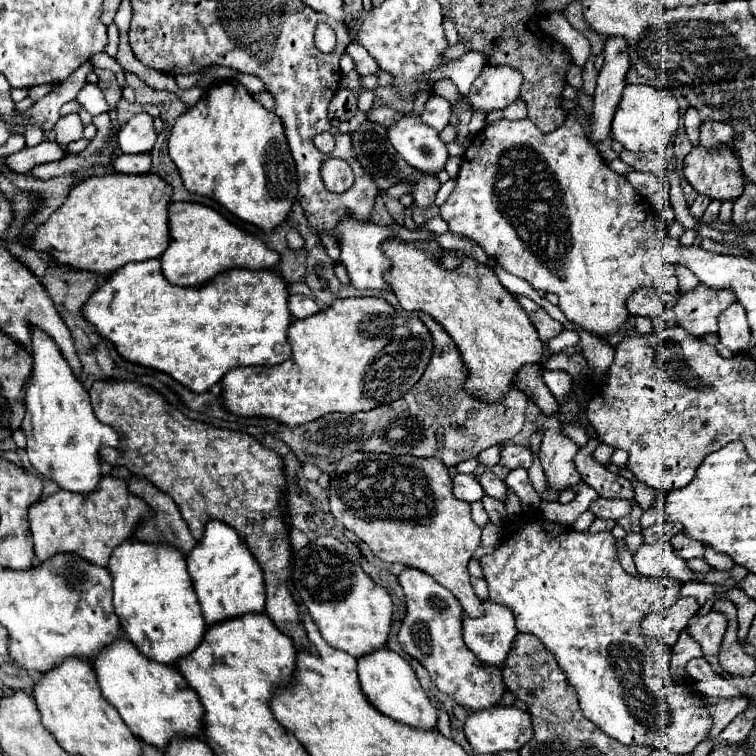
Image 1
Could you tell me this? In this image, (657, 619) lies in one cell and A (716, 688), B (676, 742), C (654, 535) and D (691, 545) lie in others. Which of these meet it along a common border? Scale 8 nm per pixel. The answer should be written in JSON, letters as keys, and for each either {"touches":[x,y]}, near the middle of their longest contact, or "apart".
{"A":"apart","B":{"touches":[653,637]},"C":"apart","D":"apart"}

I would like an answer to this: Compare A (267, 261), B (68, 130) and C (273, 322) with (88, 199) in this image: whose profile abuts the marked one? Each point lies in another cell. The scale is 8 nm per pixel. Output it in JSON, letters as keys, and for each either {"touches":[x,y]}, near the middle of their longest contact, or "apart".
{"A":{"touches":[168,230]},"B":"apart","C":{"touches":[131,262]}}

